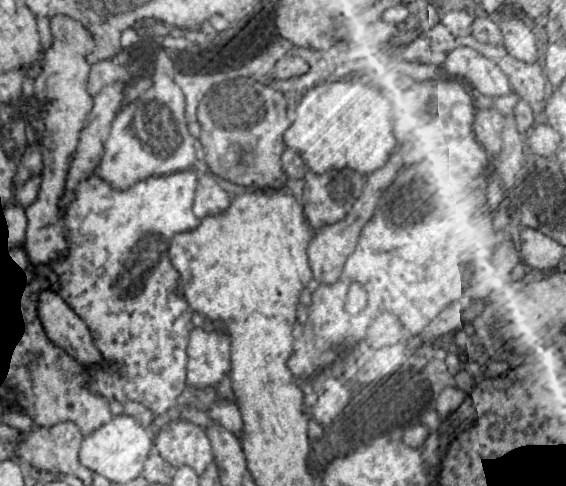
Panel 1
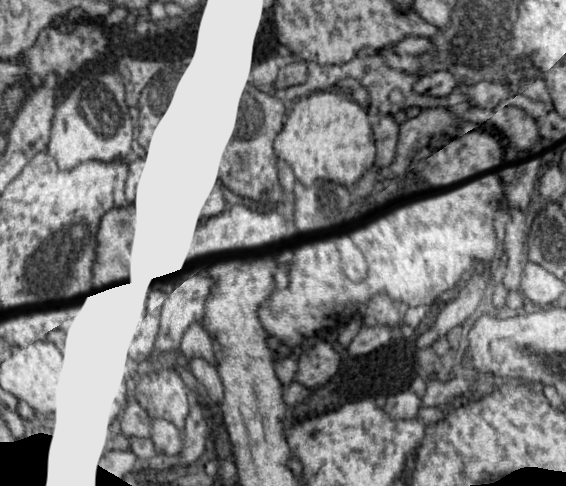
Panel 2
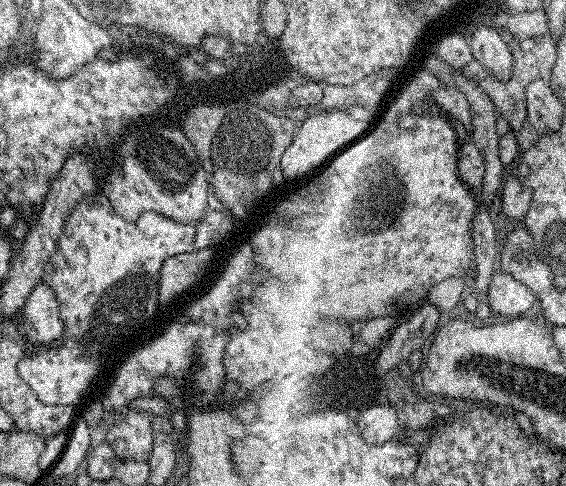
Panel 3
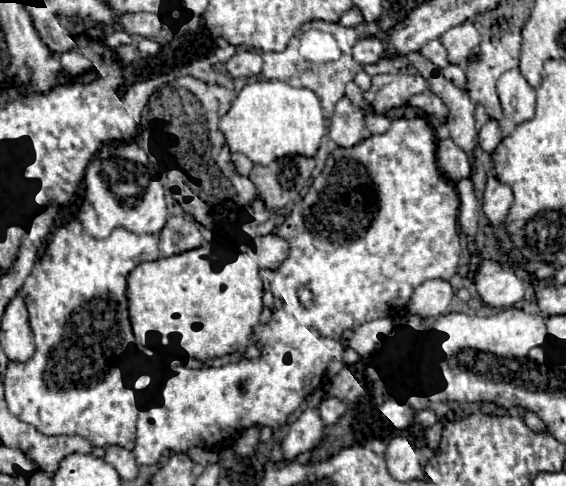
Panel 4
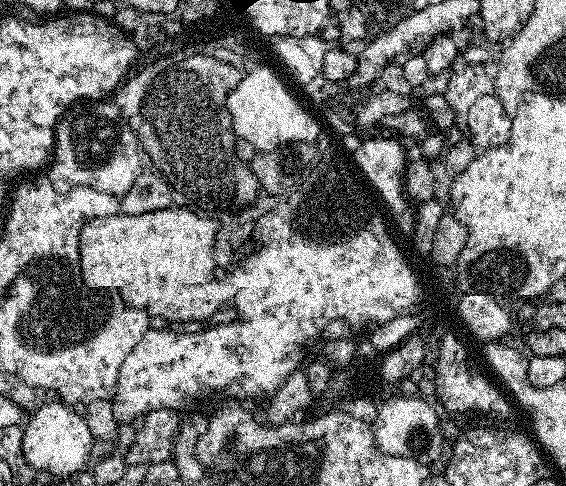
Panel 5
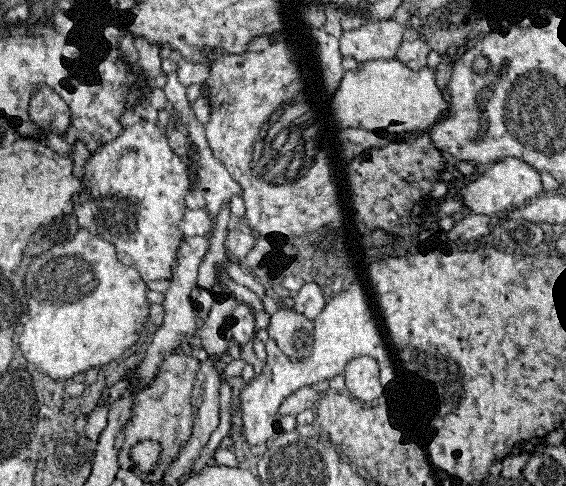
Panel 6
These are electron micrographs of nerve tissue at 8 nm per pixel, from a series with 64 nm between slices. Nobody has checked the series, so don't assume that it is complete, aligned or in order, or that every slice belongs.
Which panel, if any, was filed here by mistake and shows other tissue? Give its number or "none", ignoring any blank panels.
6

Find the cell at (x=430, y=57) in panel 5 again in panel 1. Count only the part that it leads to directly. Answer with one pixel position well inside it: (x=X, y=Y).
(x=519, y=42)

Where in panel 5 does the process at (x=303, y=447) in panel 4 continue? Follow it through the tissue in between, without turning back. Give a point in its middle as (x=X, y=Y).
(x=295, y=396)

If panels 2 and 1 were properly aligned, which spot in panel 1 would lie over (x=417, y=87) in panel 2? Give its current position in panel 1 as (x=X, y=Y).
(x=407, y=50)

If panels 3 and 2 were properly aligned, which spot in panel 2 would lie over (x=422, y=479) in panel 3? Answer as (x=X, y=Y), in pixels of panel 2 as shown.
(x=450, y=458)

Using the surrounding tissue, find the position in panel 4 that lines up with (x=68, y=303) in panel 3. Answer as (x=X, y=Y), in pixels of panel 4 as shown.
(x=41, y=324)

